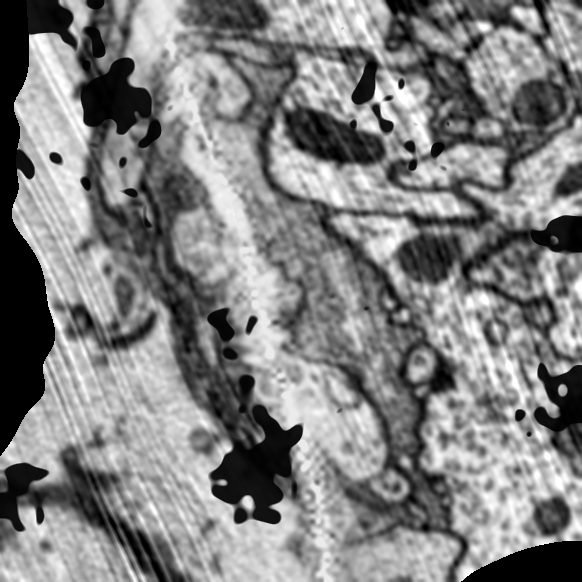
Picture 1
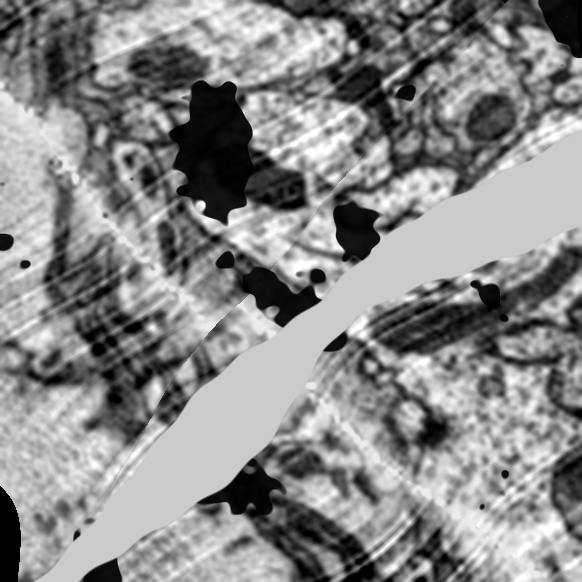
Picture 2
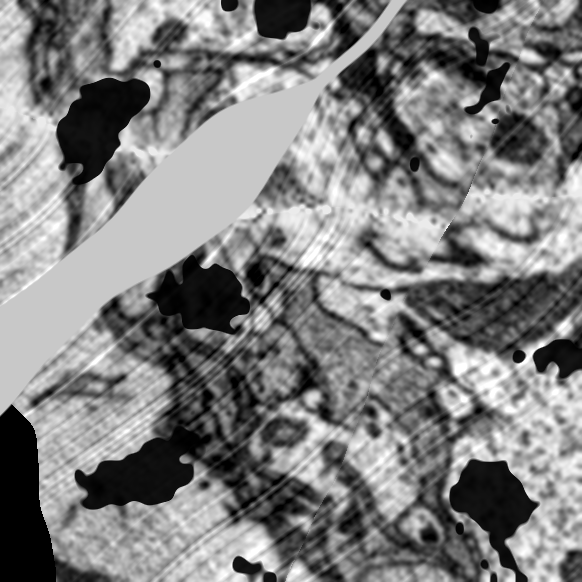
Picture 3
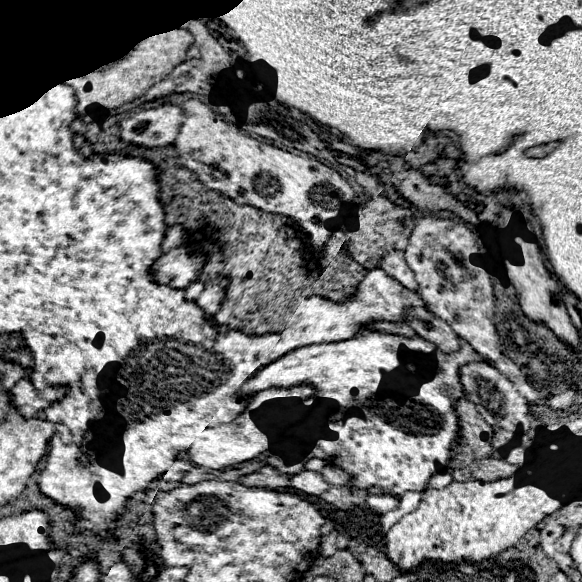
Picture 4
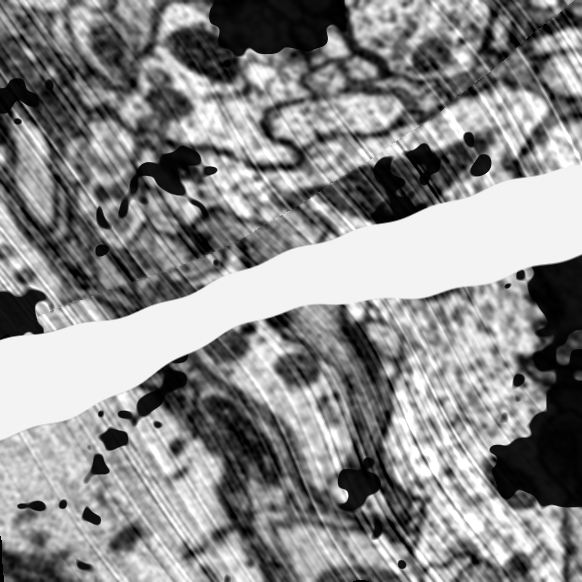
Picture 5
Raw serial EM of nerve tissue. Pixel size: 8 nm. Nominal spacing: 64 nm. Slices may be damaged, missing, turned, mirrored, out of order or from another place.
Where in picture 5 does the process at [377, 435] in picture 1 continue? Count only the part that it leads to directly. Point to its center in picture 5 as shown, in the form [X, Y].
[242, 348]

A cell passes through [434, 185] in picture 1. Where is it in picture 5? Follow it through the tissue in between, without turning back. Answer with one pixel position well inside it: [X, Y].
[354, 112]

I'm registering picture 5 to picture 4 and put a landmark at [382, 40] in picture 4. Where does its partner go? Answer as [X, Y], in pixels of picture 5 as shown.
[100, 507]

